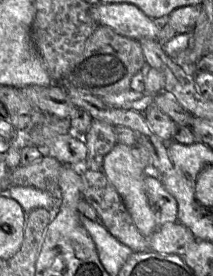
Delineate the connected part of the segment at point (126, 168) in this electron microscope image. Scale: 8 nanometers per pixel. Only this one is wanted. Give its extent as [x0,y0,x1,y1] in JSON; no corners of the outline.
[101,143,159,238]

